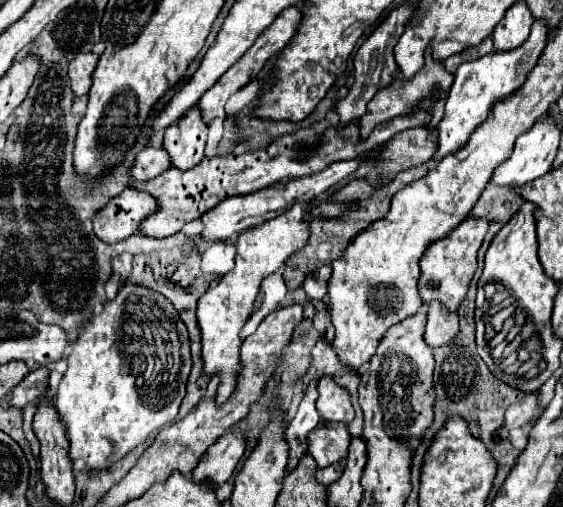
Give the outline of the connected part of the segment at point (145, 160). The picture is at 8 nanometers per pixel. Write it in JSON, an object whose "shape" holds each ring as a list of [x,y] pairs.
{"shape":[[[146,146],[134,160],[132,168],[128,170],[132,180],[150,180],[156,174],[162,174],[164,170],[170,168],[170,158],[164,150]]]}

